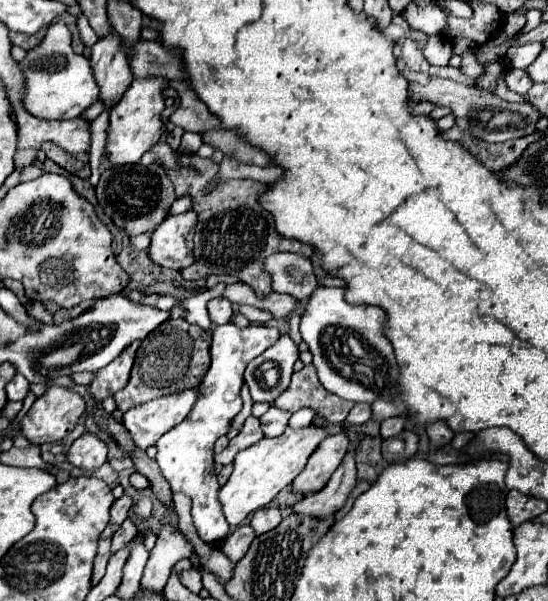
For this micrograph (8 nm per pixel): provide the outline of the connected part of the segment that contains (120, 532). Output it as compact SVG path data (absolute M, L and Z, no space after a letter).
M127 519L127 521L115 531L115 535L111 537L111 553L117 553L117 549L123 549L123 547L135 537L137 531L139 531L137 523L131 521L131 519Z

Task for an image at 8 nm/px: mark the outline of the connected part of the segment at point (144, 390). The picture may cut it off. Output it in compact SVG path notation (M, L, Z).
M171 319L159 325L153 333L149 333L149 337L141 341L129 383L125 385L125 389L113 395L117 407L121 411L127 411L129 407L141 405L155 397L197 387L209 369L209 345L211 333L189 325L185 319Z

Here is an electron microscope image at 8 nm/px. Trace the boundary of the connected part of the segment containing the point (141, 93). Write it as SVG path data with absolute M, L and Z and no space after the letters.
M151 77L149 81L133 81L123 99L111 109L109 113L109 127L107 127L107 143L103 157L109 161L111 167L119 165L135 165L143 153L147 153L165 133L165 125L161 123L159 115L165 109L163 103L163 89L167 85L167 79L163 77Z

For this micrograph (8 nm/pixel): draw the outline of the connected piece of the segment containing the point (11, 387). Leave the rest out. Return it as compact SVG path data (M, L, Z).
M15 373L15 377L7 385L7 399L9 401L23 401L27 391L29 391L29 381L21 373Z

